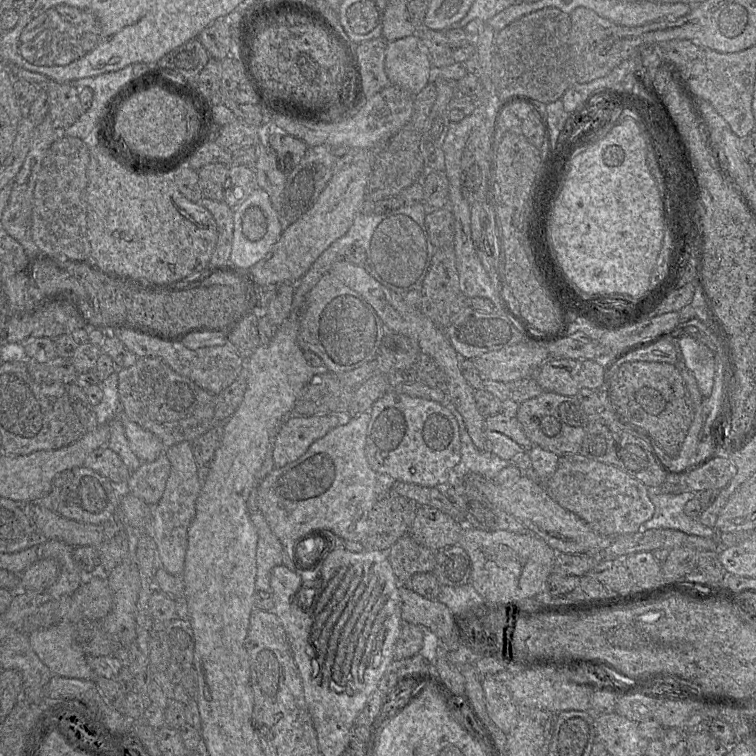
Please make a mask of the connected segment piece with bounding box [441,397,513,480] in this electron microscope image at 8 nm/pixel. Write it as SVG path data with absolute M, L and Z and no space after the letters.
M448 397L441 404L452 412L460 430L461 459L452 470L452 479L463 478L469 473L477 473L493 480L503 468L513 463L513 461L502 459L490 451L477 449L469 436L463 416L451 399Z

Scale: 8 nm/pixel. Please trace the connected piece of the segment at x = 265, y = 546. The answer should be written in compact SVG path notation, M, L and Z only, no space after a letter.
M254 485L247 500L250 519L258 533L255 591L270 592L270 573L275 566L283 564L283 545L270 529L258 507L257 488L258 485Z

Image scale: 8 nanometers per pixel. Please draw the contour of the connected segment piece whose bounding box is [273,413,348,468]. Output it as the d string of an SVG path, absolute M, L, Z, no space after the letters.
M290 414L281 424L273 446L273 461L277 468L296 461L310 445L339 425L348 415Z

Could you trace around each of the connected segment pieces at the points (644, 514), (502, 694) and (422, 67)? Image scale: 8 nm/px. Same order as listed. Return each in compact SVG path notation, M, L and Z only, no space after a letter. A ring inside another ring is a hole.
M579 453L559 457L556 471L543 484L547 493L563 508L584 520L598 534L603 537L615 537L638 532L641 530L641 525L654 515L655 506L648 495L648 487L620 468L587 458Z
M482 678L481 684L489 717L498 728L508 734L518 722L519 707L506 683L493 678Z
M418 34L387 43L385 72L392 84L413 96L429 83L432 68L429 53Z

